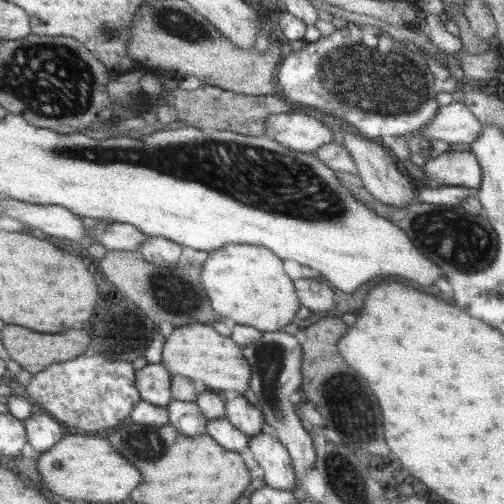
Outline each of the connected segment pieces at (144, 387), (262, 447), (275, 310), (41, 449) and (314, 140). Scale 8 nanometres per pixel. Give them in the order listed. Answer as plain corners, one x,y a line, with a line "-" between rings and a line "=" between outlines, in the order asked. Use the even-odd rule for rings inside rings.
160,362
148,363
137,372
137,386
141,393
141,400
145,400
159,407
167,407
171,397
171,378
173,376
=
261,433
250,437
248,450
254,455
256,465
264,471
265,486
292,492
297,478
290,454
282,442
=
228,244
214,250
203,262
202,284
212,308
236,324
264,332
280,331
295,318
300,304
294,283
284,271
283,260
263,246
=
40,406
25,424
29,430
30,444
40,454
53,450
68,435
61,420
=
273,114
266,117
265,136
282,146
314,154
323,144
338,142
330,128
314,118
316,114

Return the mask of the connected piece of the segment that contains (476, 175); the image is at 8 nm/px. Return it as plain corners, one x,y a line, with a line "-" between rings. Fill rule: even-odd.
448,151
447,153
439,154
437,157
429,158
425,162
423,166
423,173
425,178
422,179
422,183
418,182
419,184
427,184
430,187
437,187
437,186
461,186
461,187
468,187
473,190
478,190
479,186
482,182
482,169
476,155
472,152
468,151

